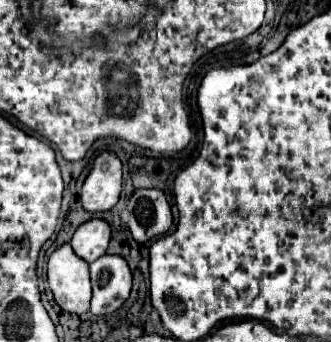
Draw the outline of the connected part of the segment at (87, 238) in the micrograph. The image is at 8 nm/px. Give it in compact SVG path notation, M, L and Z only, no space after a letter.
M100 218L84 222L70 240L72 250L76 250L76 256L86 260L88 264L104 256L108 244L110 244L110 226L106 220Z

